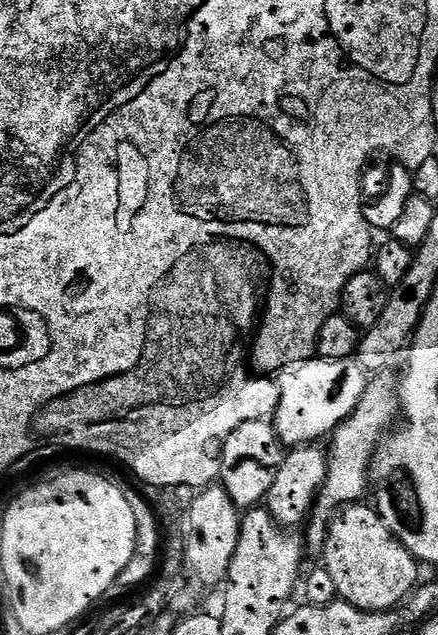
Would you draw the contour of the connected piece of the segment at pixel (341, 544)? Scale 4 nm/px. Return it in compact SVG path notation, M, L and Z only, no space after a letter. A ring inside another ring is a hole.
M355 502L345 505L341 511L334 521L332 519L329 521L324 545L326 551L324 566L328 574L332 574L332 582L336 582L339 597L362 612L389 612L397 609L420 583L419 561L415 560L414 555L391 534L377 507L370 505L369 508L366 502Z

